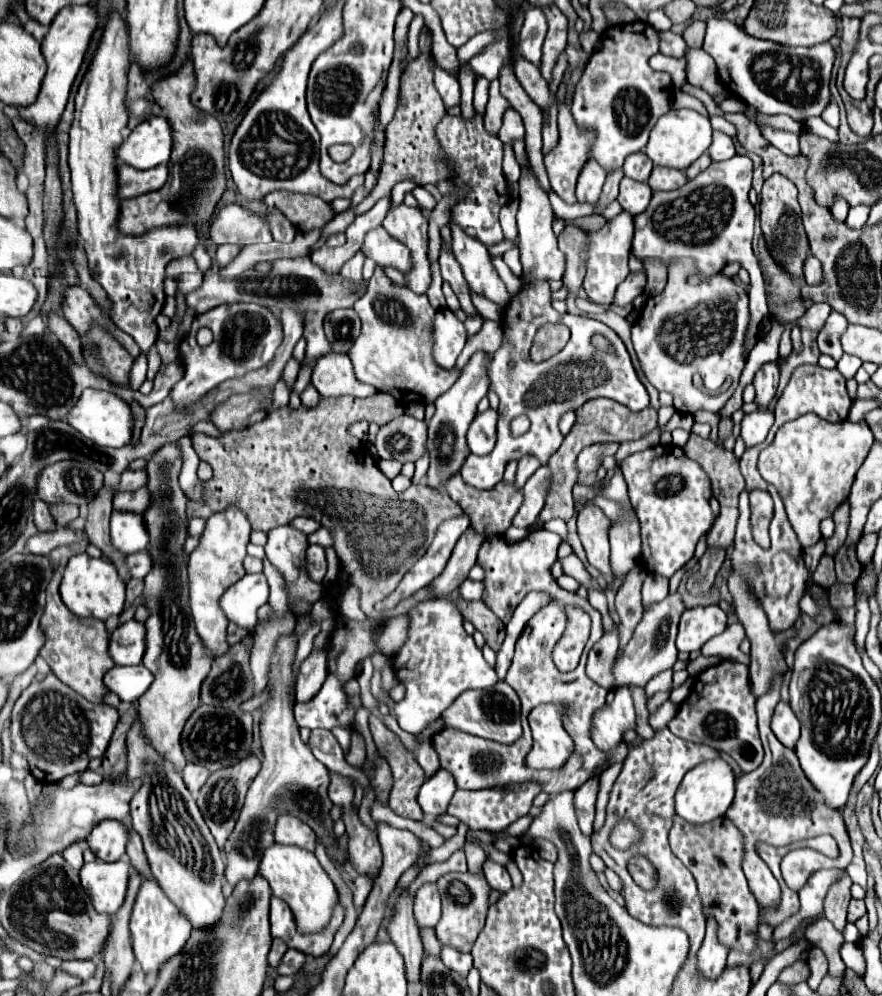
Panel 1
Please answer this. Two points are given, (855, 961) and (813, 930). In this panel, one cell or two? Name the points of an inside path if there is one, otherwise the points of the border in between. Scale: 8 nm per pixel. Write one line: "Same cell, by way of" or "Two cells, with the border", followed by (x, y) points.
Two cells, with the border (845, 942), (845, 944), (842, 944), (840, 954), (847, 968)

